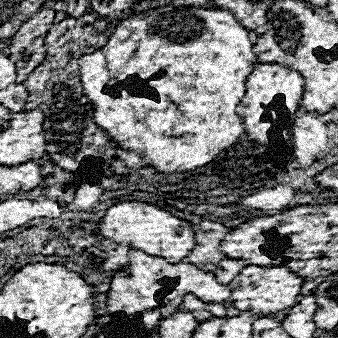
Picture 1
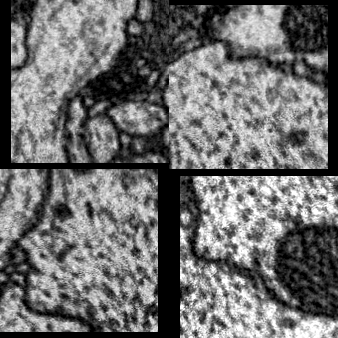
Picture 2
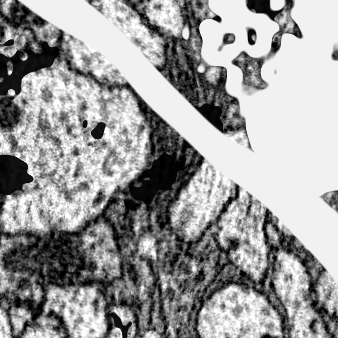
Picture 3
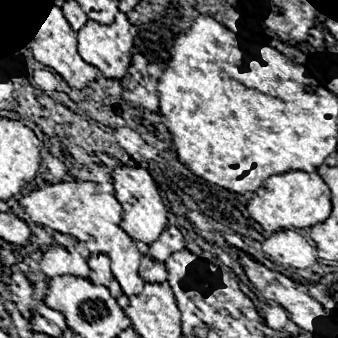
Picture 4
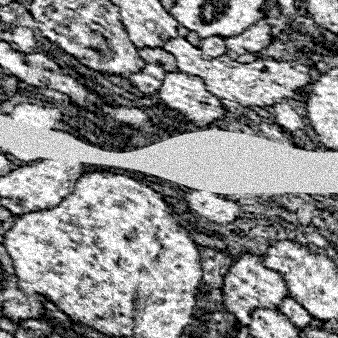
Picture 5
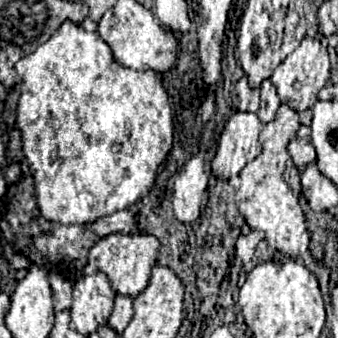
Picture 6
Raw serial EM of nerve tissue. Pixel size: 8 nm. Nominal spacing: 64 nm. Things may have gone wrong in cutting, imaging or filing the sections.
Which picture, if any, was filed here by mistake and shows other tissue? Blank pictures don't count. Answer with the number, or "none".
2

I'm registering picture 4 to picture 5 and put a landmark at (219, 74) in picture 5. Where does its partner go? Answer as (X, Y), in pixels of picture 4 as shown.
(105, 228)

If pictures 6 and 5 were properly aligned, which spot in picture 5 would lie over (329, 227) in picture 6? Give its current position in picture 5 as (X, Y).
(292, 40)

